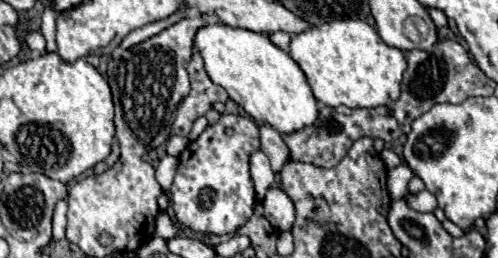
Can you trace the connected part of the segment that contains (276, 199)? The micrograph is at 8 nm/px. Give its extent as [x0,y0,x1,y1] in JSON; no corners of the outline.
[262,187,294,231]

